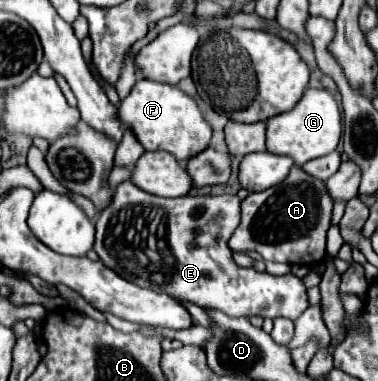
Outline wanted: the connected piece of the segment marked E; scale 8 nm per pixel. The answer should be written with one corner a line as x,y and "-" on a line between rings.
123,181
115,187
111,203
99,211
99,229
95,239
95,251
99,259
119,273
123,279
147,287
151,291
161,291
171,295
173,299
181,303
195,303
203,309
215,309
225,313
227,317
289,317
295,321
307,307
307,289
299,277
293,273
289,275
269,275
259,273
255,269
239,267
233,261
233,253
229,251
229,237
237,229
241,221
241,209
239,209
239,197
237,195
219,195
219,197
193,197
183,195
175,199
157,197
151,193
141,191
131,181

